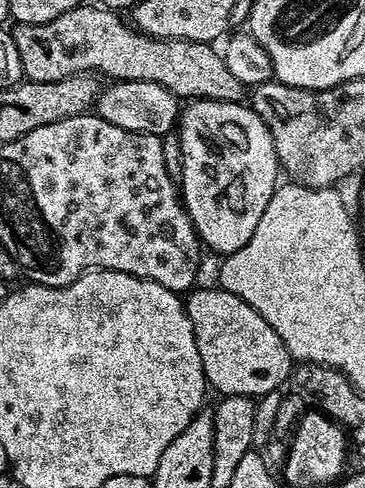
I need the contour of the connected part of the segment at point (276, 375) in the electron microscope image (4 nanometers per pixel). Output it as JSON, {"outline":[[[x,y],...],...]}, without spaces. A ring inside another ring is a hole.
{"outline":[[[215,285],[205,290],[196,288],[187,295],[188,319],[194,328],[194,344],[202,356],[205,383],[217,390],[217,395],[246,396],[259,400],[277,393],[280,385],[289,381],[294,359],[282,344],[282,336],[234,292],[226,292]]]}

